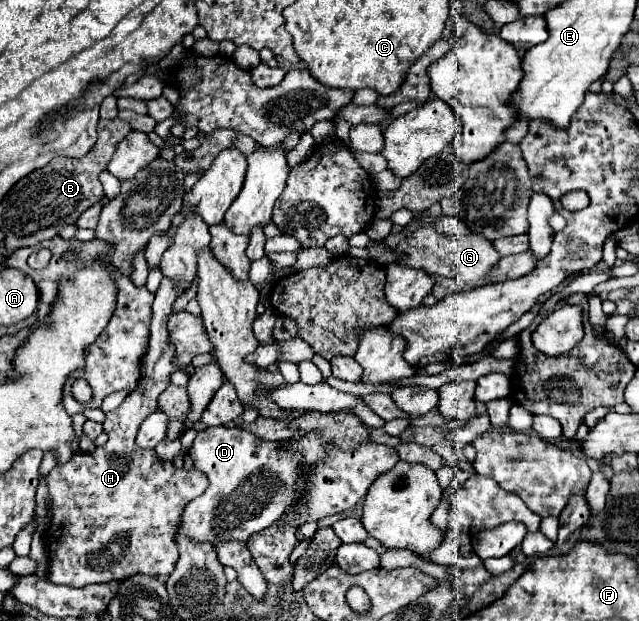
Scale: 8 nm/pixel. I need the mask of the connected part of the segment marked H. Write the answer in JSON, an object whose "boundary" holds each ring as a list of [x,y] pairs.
{"boundary":[[[169,279],[161,281],[161,287],[153,301],[153,321],[149,335],[149,349],[145,355],[145,375],[139,381],[139,389],[131,393],[115,411],[107,413],[103,423],[109,433],[109,441],[97,447],[93,453],[85,453],[81,457],[71,457],[71,461],[57,465],[47,475],[47,487],[53,501],[53,517],[47,529],[47,545],[49,545],[49,581],[57,585],[69,587],[85,587],[91,583],[107,583],[113,579],[129,577],[133,573],[155,575],[159,579],[167,579],[177,563],[177,543],[173,535],[173,527],[177,527],[177,519],[181,519],[181,511],[185,505],[199,497],[207,489],[207,477],[197,469],[175,469],[171,461],[161,461],[153,449],[137,447],[135,437],[141,421],[155,413],[157,397],[167,389],[169,375],[177,369],[173,365],[173,345],[167,341],[167,319],[171,315],[173,301],[181,295]]]}

